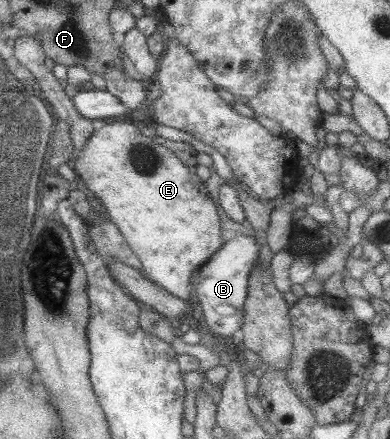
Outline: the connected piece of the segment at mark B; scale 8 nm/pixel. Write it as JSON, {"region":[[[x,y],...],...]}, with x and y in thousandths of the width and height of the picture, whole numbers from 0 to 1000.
{"region":[[[605,531],[597,544],[562,563],[515,613],[490,624],[492,681],[515,738],[544,761],[587,770],[623,738],[623,690],[633,679],[633,633],[659,592],[664,560],[644,538]]]}

